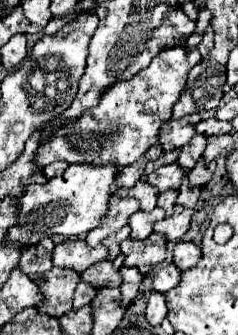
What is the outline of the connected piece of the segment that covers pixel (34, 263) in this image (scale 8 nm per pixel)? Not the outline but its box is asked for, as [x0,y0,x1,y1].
[18,238,80,318]

